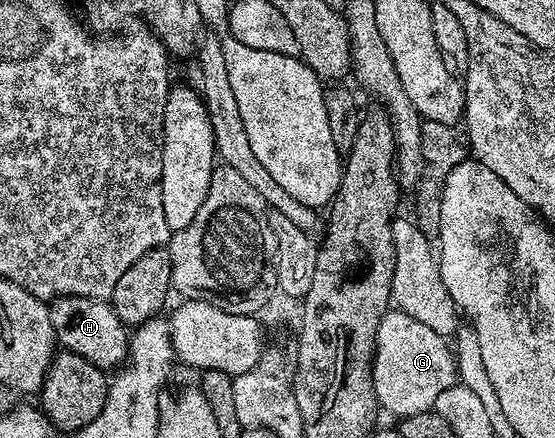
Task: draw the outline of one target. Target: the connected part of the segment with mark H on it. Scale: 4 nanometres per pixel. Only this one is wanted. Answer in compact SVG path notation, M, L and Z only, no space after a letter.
M57 296L51 301L48 313L61 349L78 354L86 358L86 362L105 370L119 369L127 361L130 332L111 303L81 296Z

